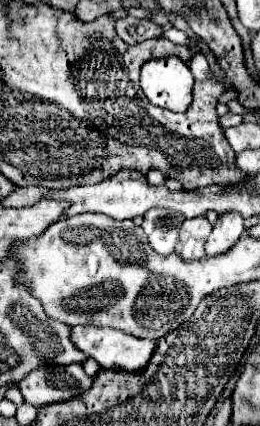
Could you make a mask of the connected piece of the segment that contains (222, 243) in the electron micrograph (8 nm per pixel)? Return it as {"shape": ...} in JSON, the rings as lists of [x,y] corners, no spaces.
{"shape":[[[225,212],[217,218],[211,236],[207,238],[205,252],[207,256],[217,256],[235,246],[243,234],[243,218],[239,212]]]}

